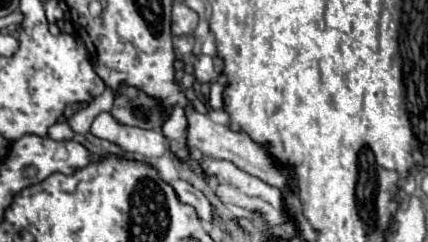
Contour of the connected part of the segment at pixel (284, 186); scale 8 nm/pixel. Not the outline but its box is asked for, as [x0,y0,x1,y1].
[186,106,290,192]

